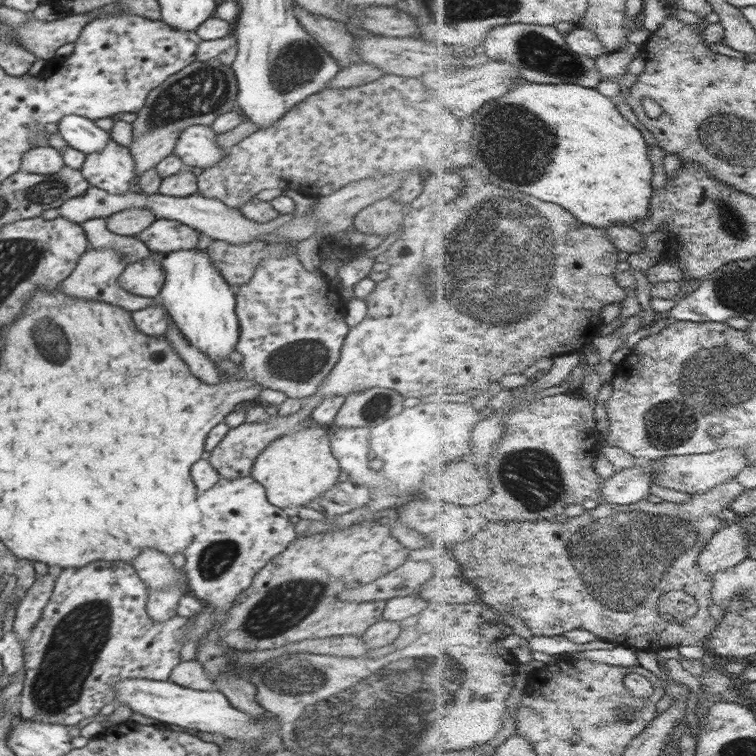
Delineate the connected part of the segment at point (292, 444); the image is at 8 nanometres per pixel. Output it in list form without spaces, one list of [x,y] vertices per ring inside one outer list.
[[[313,423],[297,427],[297,430],[282,434],[273,440],[257,457],[254,462],[250,477],[265,488],[267,500],[277,508],[285,509],[292,505],[304,507],[314,498],[326,493],[330,487],[337,484],[341,474],[339,462],[331,451],[331,429]]]

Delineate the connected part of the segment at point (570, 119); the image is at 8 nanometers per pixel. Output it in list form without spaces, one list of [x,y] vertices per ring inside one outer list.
[[[522,82],[512,89],[508,94],[502,98],[490,101],[484,108],[480,110],[471,121],[475,124],[475,134],[471,142],[473,164],[483,176],[489,178],[490,182],[500,184],[500,187],[506,188],[509,192],[518,192],[519,194],[530,194],[539,200],[559,204],[564,208],[571,210],[574,214],[586,224],[598,228],[607,228],[611,226],[633,226],[641,220],[650,218],[651,208],[653,204],[653,196],[655,193],[655,186],[653,185],[653,178],[655,177],[655,164],[650,158],[651,146],[646,142],[644,132],[634,126],[618,108],[618,99],[611,99],[606,96],[600,89],[588,88],[581,84],[544,84],[534,82]]]

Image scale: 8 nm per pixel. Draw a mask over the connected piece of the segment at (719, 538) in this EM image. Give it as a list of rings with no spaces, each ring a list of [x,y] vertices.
[[[740,519],[729,522],[702,553],[700,567],[706,575],[734,568],[750,556],[750,537]]]

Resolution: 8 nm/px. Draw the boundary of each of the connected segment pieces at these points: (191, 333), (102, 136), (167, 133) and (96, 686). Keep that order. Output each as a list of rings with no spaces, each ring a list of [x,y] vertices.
[[[201,241],[196,248],[165,253],[161,267],[166,280],[158,300],[189,343],[217,366],[218,361],[229,360],[228,354],[235,350],[240,331],[235,313],[235,289],[218,274],[207,247],[208,244]]]
[[[77,114],[64,115],[60,120],[59,133],[68,146],[90,154],[105,149],[106,143],[112,140],[110,132],[98,128],[89,118]]]
[[[218,58],[208,62],[190,64],[186,69],[169,76],[160,86],[153,88],[146,97],[144,106],[136,113],[136,120],[132,122],[134,140],[130,143],[129,151],[135,162],[135,171],[138,175],[155,168],[155,166],[170,156],[180,134],[190,126],[210,125],[217,116],[239,111],[237,108],[238,89],[235,87],[236,77],[230,65],[224,65]]]
[[[97,560],[80,568],[64,568],[55,580],[55,585],[51,594],[50,601],[44,608],[42,615],[37,620],[30,636],[23,643],[23,667],[25,668],[25,679],[23,689],[21,690],[19,702],[19,716],[23,720],[32,720],[33,722],[43,722],[44,724],[63,724],[69,728],[74,727],[80,720],[90,718],[90,716],[99,713],[99,710],[108,703],[114,703],[115,684],[122,679],[143,678],[159,681],[168,681],[171,670],[180,663],[178,652],[186,640],[183,639],[184,631],[187,629],[189,619],[177,614],[168,621],[158,622],[152,620],[147,612],[147,601],[149,588],[144,581],[137,575],[135,568],[131,563],[123,561],[106,562]]]

